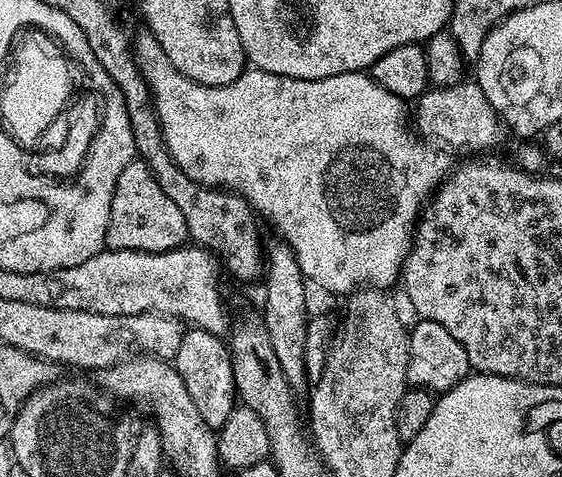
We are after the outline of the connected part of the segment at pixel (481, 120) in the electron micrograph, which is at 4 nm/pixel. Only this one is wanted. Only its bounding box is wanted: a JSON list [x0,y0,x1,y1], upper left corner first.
[414,80,502,152]

